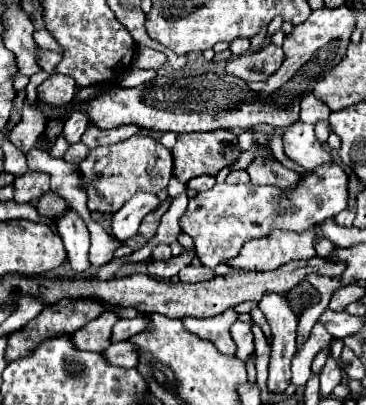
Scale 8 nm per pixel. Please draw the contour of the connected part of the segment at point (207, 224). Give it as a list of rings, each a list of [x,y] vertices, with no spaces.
[[[322,165],[312,171],[292,193],[280,193],[276,187],[264,185],[228,185],[216,183],[210,191],[190,199],[180,227],[194,239],[196,255],[204,267],[216,269],[220,263],[234,259],[242,245],[250,239],[268,235],[272,229],[304,231],[312,225],[338,215],[348,205],[348,175],[340,165]]]

